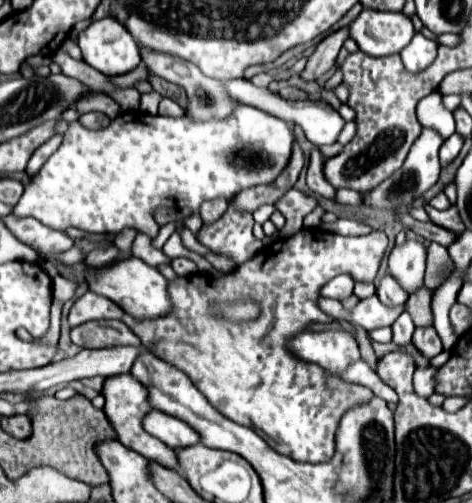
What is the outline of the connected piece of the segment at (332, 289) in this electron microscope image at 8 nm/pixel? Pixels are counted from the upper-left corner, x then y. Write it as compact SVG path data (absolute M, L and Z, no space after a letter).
M340 274L340 276L336 278L336 282L328 282L328 284L320 290L320 296L342 300L342 298L346 298L346 296L352 294L352 288L354 288L354 280L352 280L348 274Z

